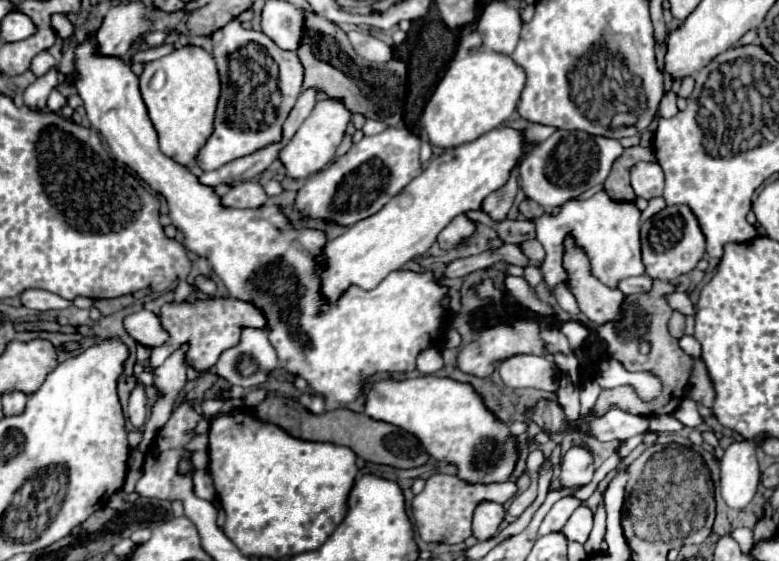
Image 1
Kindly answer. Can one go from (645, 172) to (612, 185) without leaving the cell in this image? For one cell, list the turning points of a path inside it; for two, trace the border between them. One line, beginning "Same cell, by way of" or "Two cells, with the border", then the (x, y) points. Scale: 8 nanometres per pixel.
Two cells, with the border (628, 175), (630, 169), (640, 161), (647, 161), (650, 163), (658, 162)

